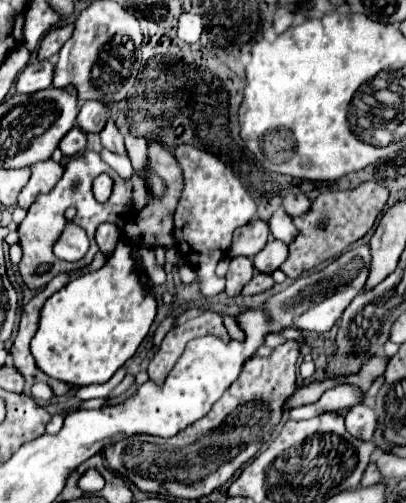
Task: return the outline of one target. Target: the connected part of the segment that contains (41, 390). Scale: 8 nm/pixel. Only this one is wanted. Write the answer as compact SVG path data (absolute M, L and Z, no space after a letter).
M37 382L37 384L33 384L33 386L27 386L25 390L23 390L27 396L33 396L33 398L41 398L43 402L49 402L51 398L53 398L53 392L51 392L51 388L47 386L47 384L43 384L43 382Z

